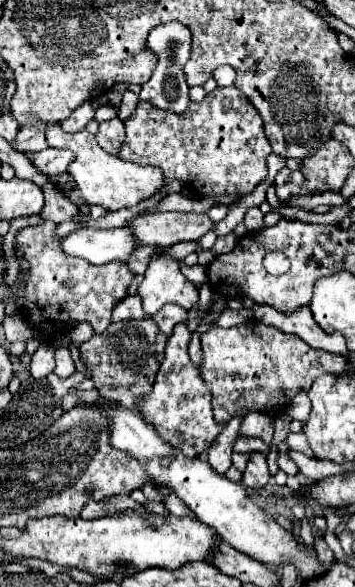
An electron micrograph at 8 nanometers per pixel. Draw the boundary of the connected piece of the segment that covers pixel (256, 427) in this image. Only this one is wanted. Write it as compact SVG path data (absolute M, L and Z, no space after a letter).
M251 412L243 420L239 435L261 438L271 448L274 426L271 418L260 412Z

